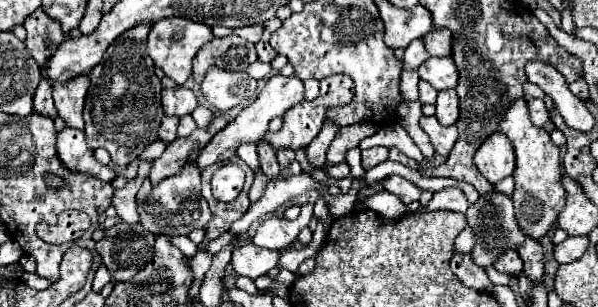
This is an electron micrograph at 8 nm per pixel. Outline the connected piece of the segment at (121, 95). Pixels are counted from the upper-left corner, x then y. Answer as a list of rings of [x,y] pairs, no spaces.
[[[142,24],[116,38],[104,52],[100,64],[88,72],[90,88],[84,104],[86,140],[92,150],[106,148],[118,166],[130,164],[158,138],[158,126],[164,118],[160,78],[154,74],[154,62],[146,52],[148,30],[150,24]]]

